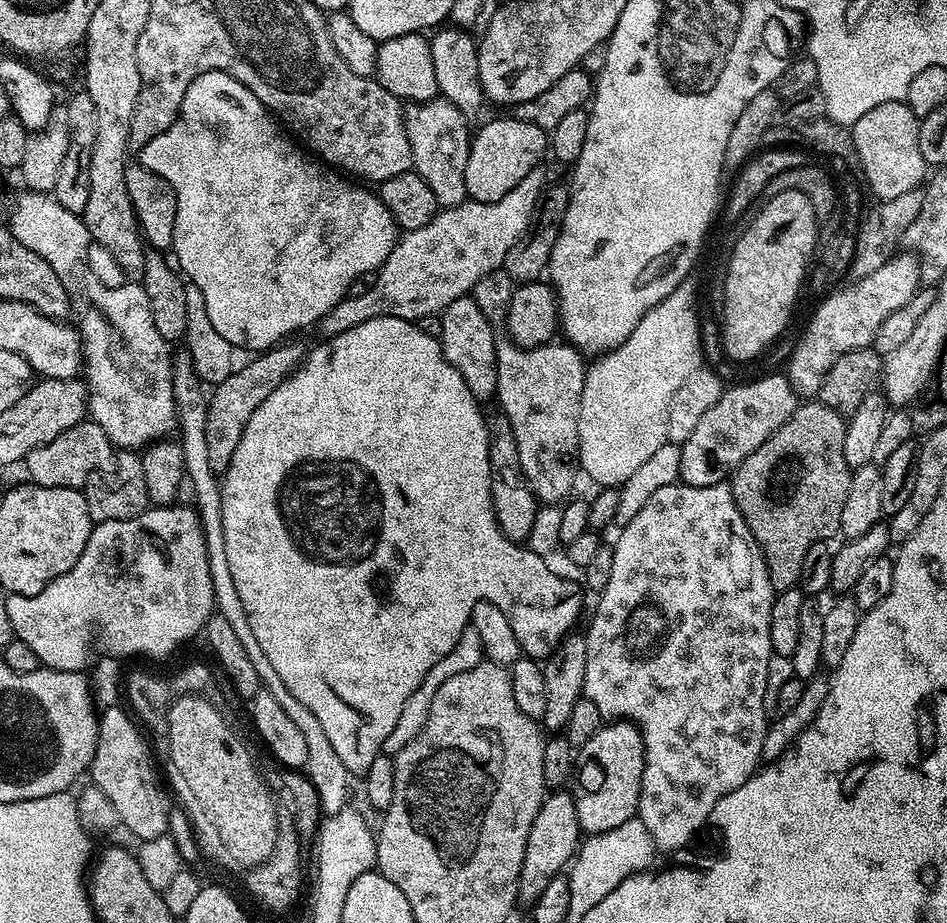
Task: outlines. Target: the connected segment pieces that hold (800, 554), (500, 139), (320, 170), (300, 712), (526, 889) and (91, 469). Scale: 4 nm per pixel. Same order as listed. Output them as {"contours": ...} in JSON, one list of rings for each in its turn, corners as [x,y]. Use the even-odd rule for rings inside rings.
{"contours":[[[[819,402],[801,403],[783,424],[754,454],[750,454],[736,467],[730,477],[730,487],[734,502],[750,526],[750,534],[760,547],[764,556],[766,570],[770,578],[773,593],[785,592],[797,587],[802,574],[802,561],[814,546],[816,540],[825,540],[836,536],[842,522],[842,505],[846,503],[846,494],[850,494],[852,469],[846,462],[844,449],[846,443],[846,420],[830,406]]],[[[512,114],[482,125],[477,132],[475,129],[471,142],[470,154],[466,158],[466,190],[468,200],[477,205],[506,198],[506,194],[510,194],[510,190],[514,190],[514,186],[518,186],[518,182],[545,159],[550,148],[549,133],[530,122],[516,119]]],[[[207,72],[198,74],[198,78],[190,82],[182,98],[182,106],[180,113],[176,115],[176,121],[165,132],[158,134],[158,138],[150,138],[150,142],[146,142],[146,146],[138,152],[139,163],[150,171],[157,172],[172,187],[176,195],[178,214],[174,222],[171,251],[176,252],[175,263],[179,271],[193,286],[202,290],[202,298],[206,301],[206,314],[210,314],[210,322],[214,325],[214,330],[218,330],[218,334],[222,334],[222,338],[226,338],[226,342],[230,342],[233,349],[240,350],[248,347],[249,353],[252,354],[266,352],[285,338],[291,337],[288,336],[291,332],[306,328],[310,324],[315,325],[331,308],[338,306],[340,300],[348,296],[348,287],[354,278],[367,272],[376,272],[384,265],[398,239],[394,218],[390,210],[386,210],[386,206],[375,191],[367,192],[364,188],[355,188],[352,185],[355,183],[351,179],[317,162],[303,147],[295,143],[292,145],[280,133],[279,127],[281,128],[281,125],[273,119],[268,109],[264,107],[264,103],[254,98],[254,94],[250,94],[250,90],[242,86],[242,82],[230,78],[230,74],[225,72]]],[[[252,635],[252,640],[248,640],[248,644],[244,644],[244,640],[241,640],[240,643],[245,649],[245,653],[249,656],[249,661],[253,663],[254,670],[258,673],[261,687],[273,695],[278,706],[285,711],[289,719],[293,720],[294,726],[305,736],[307,762],[304,767],[304,772],[319,795],[321,811],[325,815],[337,813],[348,802],[346,796],[348,794],[349,769],[344,767],[342,758],[338,757],[338,754],[334,751],[334,746],[330,745],[330,738],[327,737],[326,732],[319,725],[318,718],[314,714],[311,714],[310,710],[307,710],[306,706],[298,701],[298,698],[294,698],[290,694],[290,690],[287,690],[286,684],[282,682],[282,678],[275,673],[274,666],[270,663],[270,658],[266,657],[266,654],[263,653],[262,646],[258,643],[258,638]]],[[[568,790],[549,791],[538,810],[538,818],[534,818],[534,826],[530,826],[530,838],[526,838],[526,854],[522,858],[522,874],[518,884],[518,900],[521,905],[533,904],[538,894],[546,890],[546,885],[569,867],[581,839],[582,829],[573,793]]],[[[86,418],[78,426],[58,434],[50,442],[30,450],[26,458],[28,464],[27,479],[38,486],[47,488],[78,488],[84,484],[95,472],[99,472],[111,465],[114,459],[114,446],[110,438],[106,438],[106,430]]]]}

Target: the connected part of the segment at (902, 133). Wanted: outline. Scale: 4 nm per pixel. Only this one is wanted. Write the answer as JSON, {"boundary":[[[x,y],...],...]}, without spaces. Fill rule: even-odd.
{"boundary":[[[902,100],[874,106],[874,110],[862,114],[862,118],[851,125],[856,160],[864,171],[863,183],[866,188],[868,183],[877,201],[899,198],[901,194],[917,191],[925,183],[930,165],[922,158],[922,150],[918,150],[919,129],[920,117]]]}

